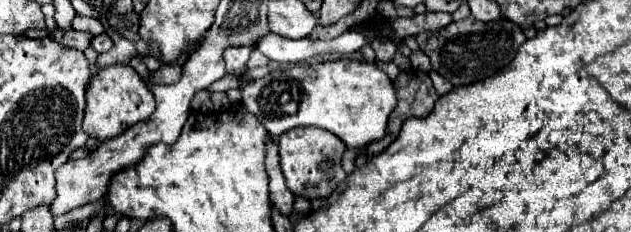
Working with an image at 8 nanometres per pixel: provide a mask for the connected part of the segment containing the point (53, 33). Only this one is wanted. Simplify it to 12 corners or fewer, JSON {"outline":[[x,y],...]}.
{"outline":[[48,30],[50,38],[68,48],[86,50],[92,34],[78,30]]}

